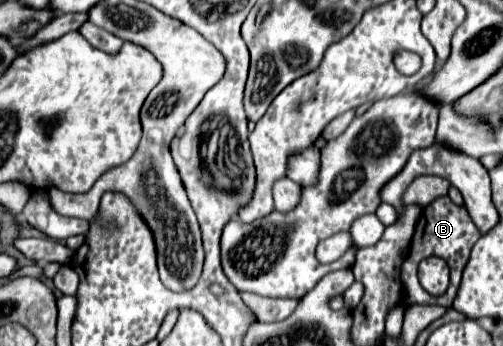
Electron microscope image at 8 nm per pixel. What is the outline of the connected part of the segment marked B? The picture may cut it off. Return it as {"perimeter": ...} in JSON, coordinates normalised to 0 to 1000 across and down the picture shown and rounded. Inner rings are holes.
{"perimeter":[[[875,569],[859,592],[851,592],[831,633],[823,685],[815,697],[815,731],[811,731],[807,754],[799,760],[799,777],[795,777],[795,806],[799,806],[803,841],[807,841],[807,876],[839,876],[839,882],[843,876],[863,876],[863,882],[895,887],[903,858],[907,858],[907,841],[911,841],[911,824],[915,824],[915,806],[918,806],[918,783],[922,783],[922,766],[930,760],[938,708],[950,691],[954,691],[954,668],[938,645],[930,610],[922,598],[903,592],[895,581],[895,569]],[[859,737],[879,743],[895,772],[895,829],[891,829],[891,847],[883,858],[859,858],[839,829],[831,829],[831,795],[827,795],[831,754],[839,754],[843,743],[859,743]]]}

